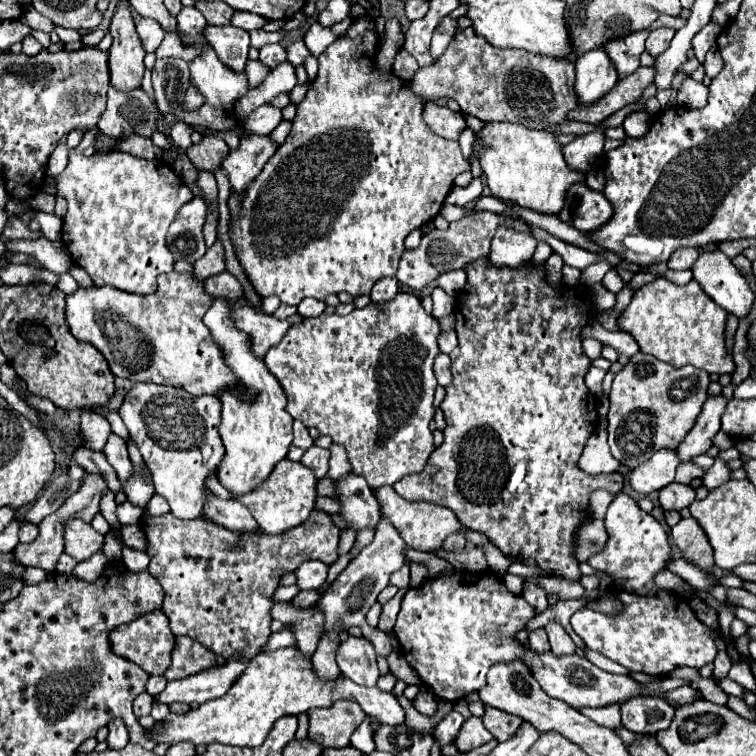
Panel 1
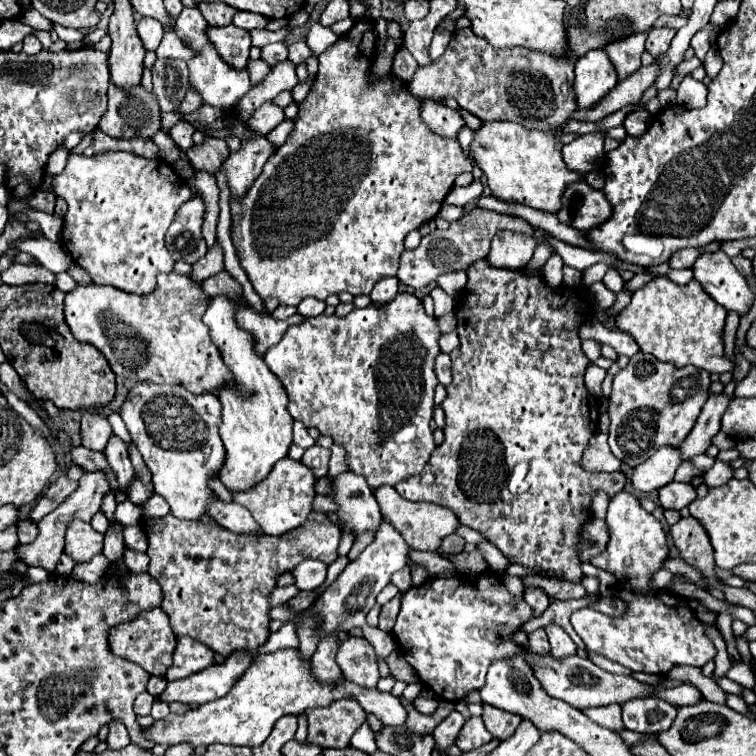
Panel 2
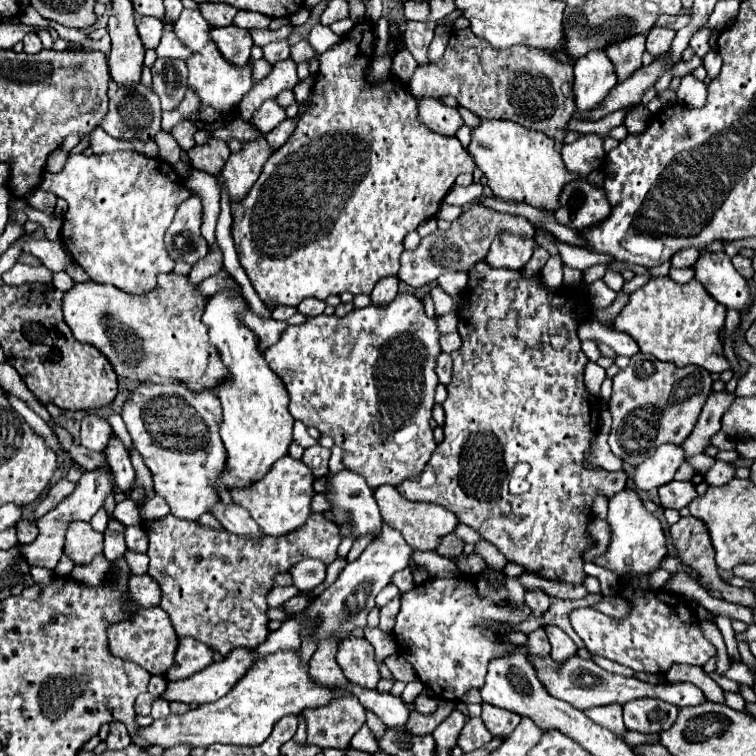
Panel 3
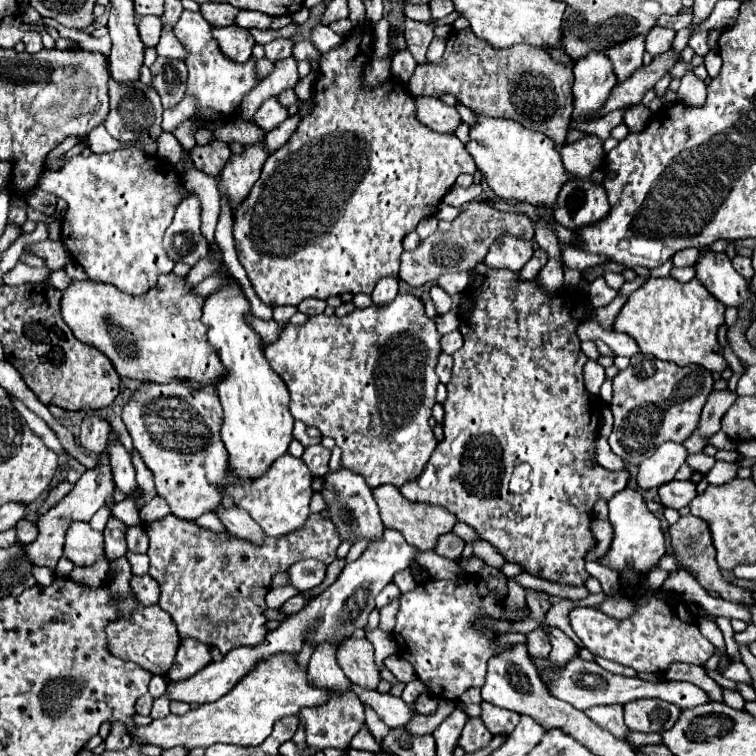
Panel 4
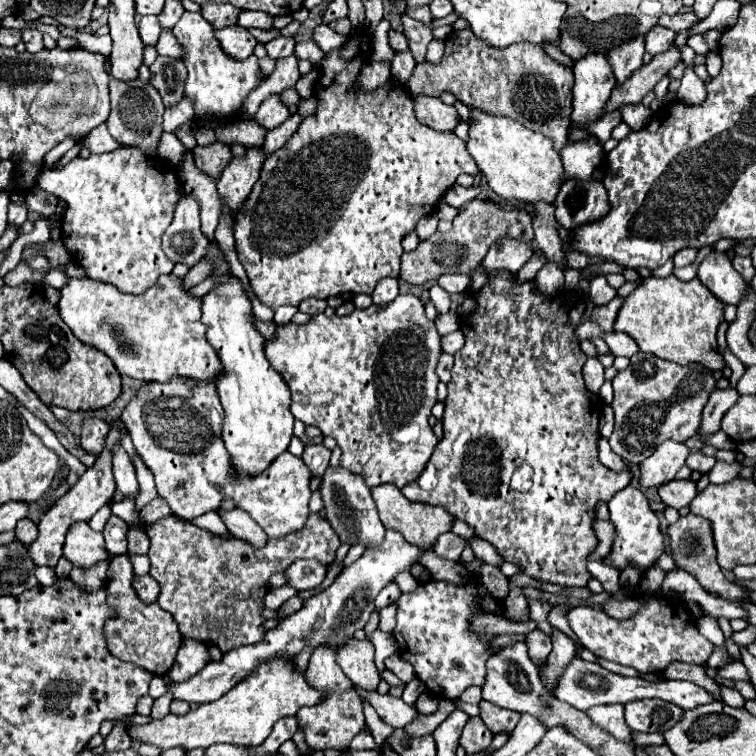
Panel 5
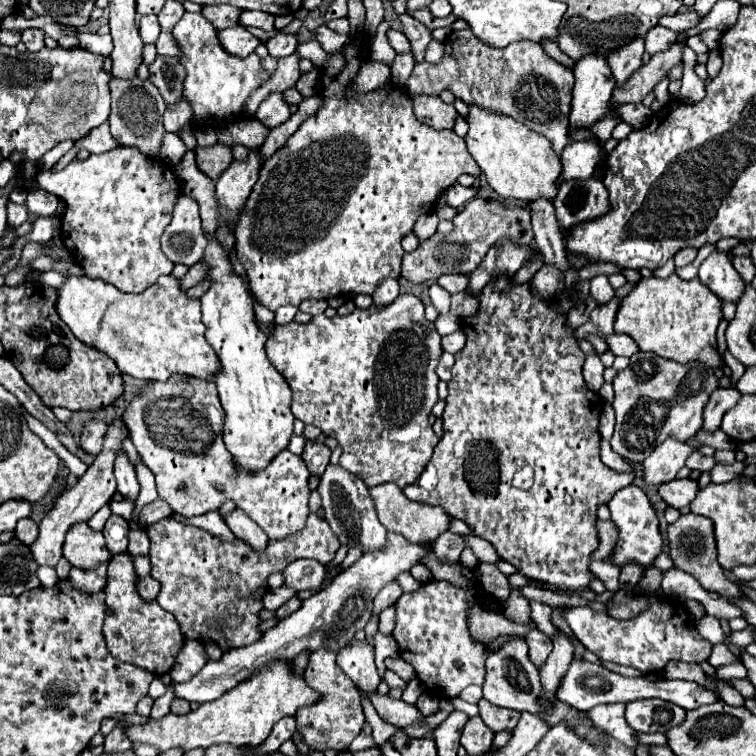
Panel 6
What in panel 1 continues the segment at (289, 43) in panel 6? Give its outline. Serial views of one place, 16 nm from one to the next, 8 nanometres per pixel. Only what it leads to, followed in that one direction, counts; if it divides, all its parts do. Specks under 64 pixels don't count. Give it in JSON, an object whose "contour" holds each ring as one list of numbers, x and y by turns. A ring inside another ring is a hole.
{"contour":[[270,44,270,46,264,46,260,50,260,56,258,60,266,66,266,68,276,68,280,62,286,60,286,48,280,46,280,44]]}

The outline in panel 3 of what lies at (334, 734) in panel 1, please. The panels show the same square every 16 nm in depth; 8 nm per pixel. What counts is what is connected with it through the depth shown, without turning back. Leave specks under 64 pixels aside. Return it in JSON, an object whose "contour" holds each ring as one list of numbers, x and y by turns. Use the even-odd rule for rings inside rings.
{"contour":[[356,696,332,700,322,708,302,712,308,724,308,744,318,748,348,748,350,738,366,722,366,712]]}

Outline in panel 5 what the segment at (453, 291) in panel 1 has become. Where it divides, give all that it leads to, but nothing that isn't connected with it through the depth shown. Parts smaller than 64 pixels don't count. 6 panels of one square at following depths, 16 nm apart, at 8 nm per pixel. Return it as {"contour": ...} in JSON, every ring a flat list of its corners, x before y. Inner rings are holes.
{"contour":[[444,274,438,278,438,284,448,292,448,294,456,294,456,292,464,292,468,288,468,274]]}

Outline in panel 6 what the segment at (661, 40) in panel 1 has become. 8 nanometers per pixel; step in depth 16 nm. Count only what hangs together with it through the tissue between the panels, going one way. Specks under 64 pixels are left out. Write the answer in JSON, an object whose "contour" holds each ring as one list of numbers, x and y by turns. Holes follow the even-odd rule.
{"contour":[[654,26,648,34,646,34,646,52,648,54,658,54,668,50,674,42,676,42,676,32,664,28,664,26]]}

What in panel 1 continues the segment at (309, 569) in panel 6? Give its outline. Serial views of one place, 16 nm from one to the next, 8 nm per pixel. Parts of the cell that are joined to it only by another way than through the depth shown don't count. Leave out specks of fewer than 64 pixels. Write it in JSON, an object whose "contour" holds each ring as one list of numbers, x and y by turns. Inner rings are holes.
{"contour":[[308,560,296,570,296,576,300,590,316,590,326,582,328,566,318,560]]}

